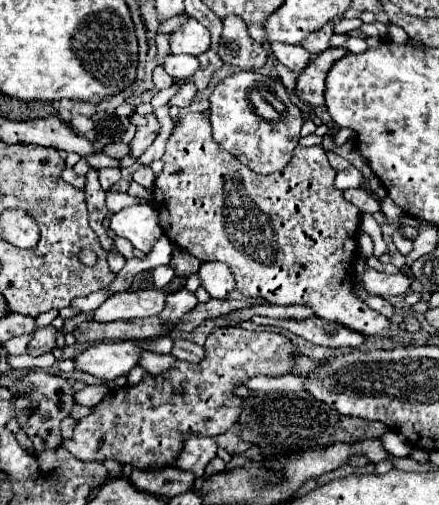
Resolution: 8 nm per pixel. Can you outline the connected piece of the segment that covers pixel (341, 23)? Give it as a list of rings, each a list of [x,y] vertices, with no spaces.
[[[337,19],[335,33],[351,33],[363,25],[361,19]]]

